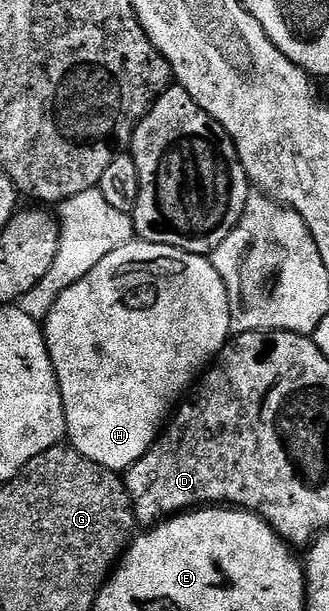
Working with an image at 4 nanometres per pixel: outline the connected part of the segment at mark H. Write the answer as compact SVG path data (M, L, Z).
M134 240L123 244L123 248L115 248L111 256L103 256L103 260L99 260L99 264L95 264L95 268L91 268L91 272L83 276L83 280L71 284L71 288L64 290L55 300L49 315L43 319L43 329L51 364L57 373L57 383L63 396L65 432L68 441L73 449L87 456L87 460L95 460L95 464L105 466L109 470L124 472L151 449L162 433L163 427L170 421L175 407L186 397L185 389L189 385L192 387L198 381L202 371L221 353L225 343L230 341L231 304L227 296L227 284L223 284L223 276L219 276L219 272L206 255L192 254L167 244Z

